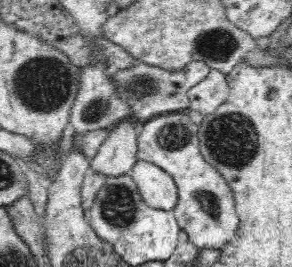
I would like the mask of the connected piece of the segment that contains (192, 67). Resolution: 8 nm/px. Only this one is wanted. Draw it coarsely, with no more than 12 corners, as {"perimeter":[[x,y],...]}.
{"perimeter":[[137,61],[109,72],[127,118],[187,112],[200,61],[167,70]]}

